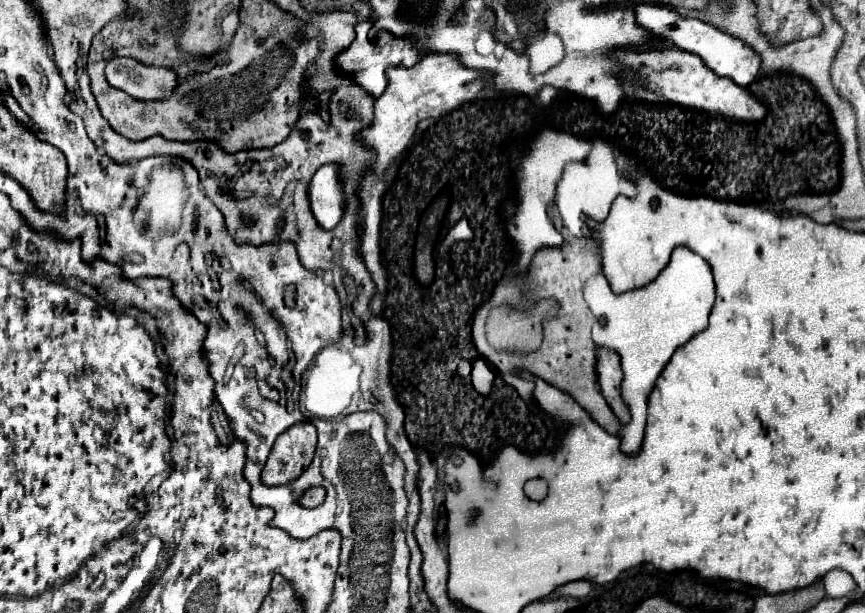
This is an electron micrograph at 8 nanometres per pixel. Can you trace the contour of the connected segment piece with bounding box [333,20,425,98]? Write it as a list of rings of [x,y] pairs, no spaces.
[[[369,20],[365,22],[359,22],[355,26],[355,40],[345,48],[341,50],[337,56],[333,56],[333,64],[335,64],[335,70],[339,70],[341,74],[349,76],[353,82],[361,84],[361,88],[373,96],[373,98],[379,98],[385,90],[385,68],[387,66],[413,66],[417,60],[421,60],[421,56],[425,54],[421,50],[421,46],[411,40],[411,38],[395,38],[391,36],[389,32],[379,32],[377,34],[377,44],[373,44],[367,36],[369,32]]]

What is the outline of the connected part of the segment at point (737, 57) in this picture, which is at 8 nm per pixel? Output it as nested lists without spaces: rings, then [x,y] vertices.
[[[637,4],[635,16],[643,28],[647,28],[651,34],[659,36],[667,46],[675,46],[685,52],[697,52],[697,56],[701,56],[705,60],[707,68],[711,68],[719,76],[731,78],[735,84],[749,86],[759,76],[761,56],[751,46],[747,46],[743,40],[737,40],[735,36],[715,28],[713,24],[707,24],[699,18],[681,16],[677,10],[667,8],[667,6],[651,6],[651,4]]]

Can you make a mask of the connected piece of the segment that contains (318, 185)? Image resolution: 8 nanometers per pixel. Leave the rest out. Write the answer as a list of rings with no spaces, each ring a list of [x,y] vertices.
[[[321,166],[307,186],[309,204],[315,220],[321,228],[331,230],[339,224],[343,216],[343,192],[337,176],[337,166]]]

